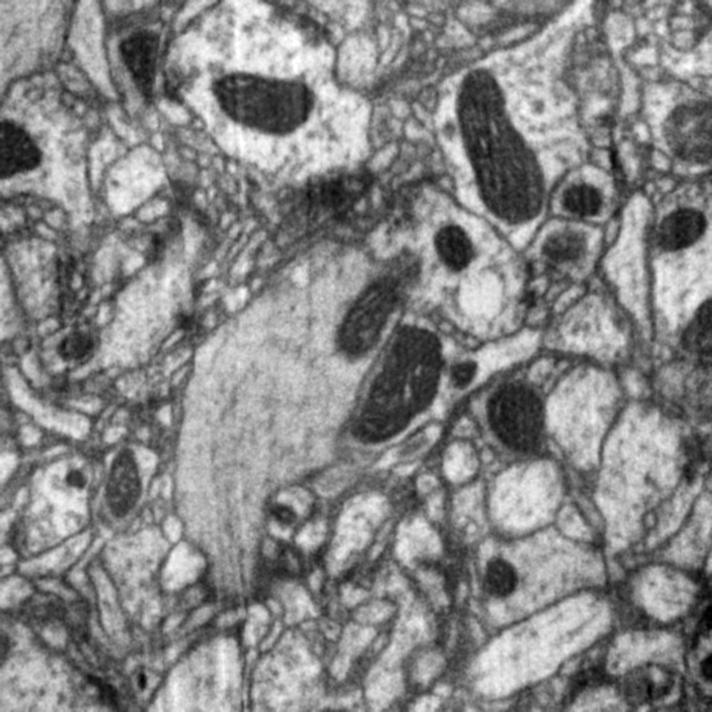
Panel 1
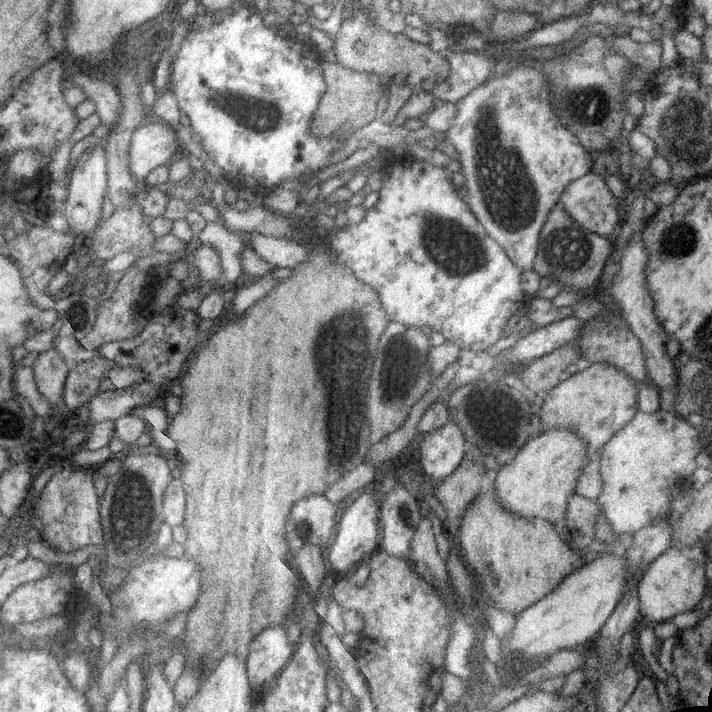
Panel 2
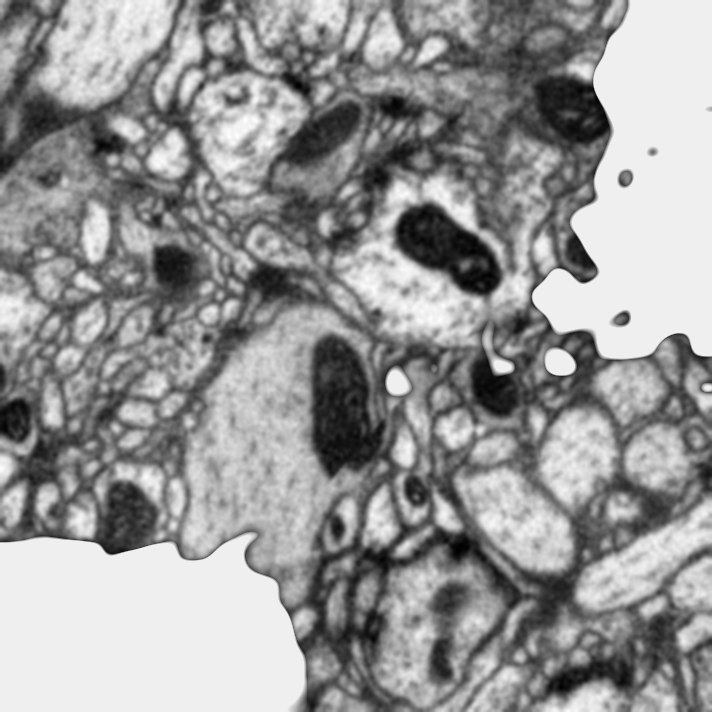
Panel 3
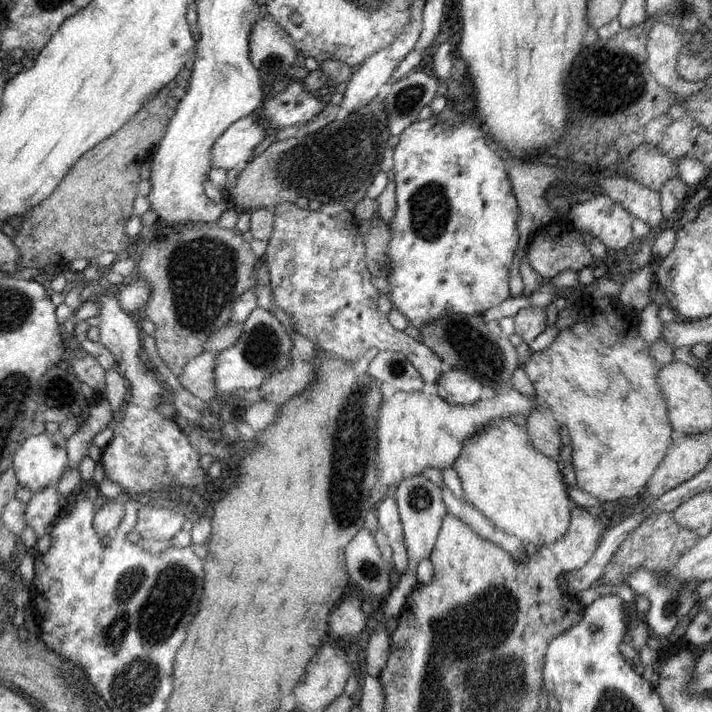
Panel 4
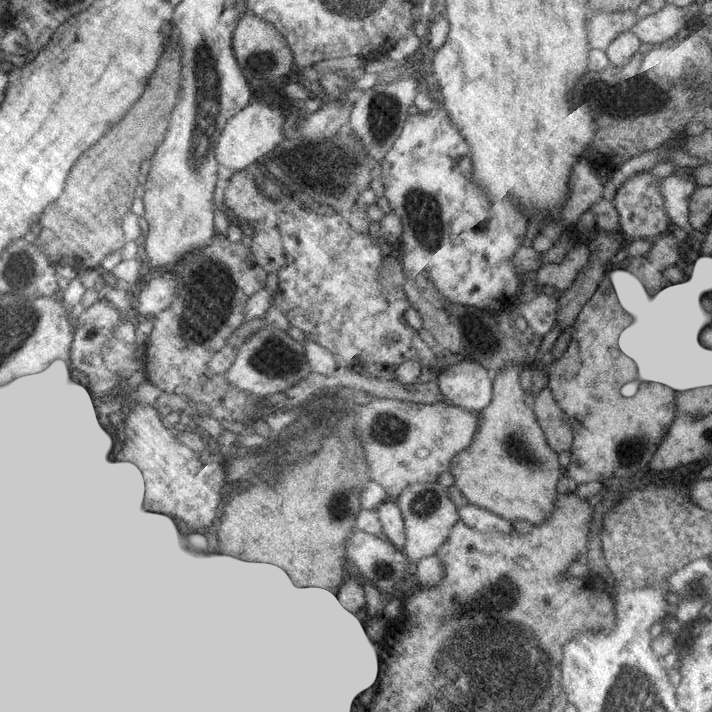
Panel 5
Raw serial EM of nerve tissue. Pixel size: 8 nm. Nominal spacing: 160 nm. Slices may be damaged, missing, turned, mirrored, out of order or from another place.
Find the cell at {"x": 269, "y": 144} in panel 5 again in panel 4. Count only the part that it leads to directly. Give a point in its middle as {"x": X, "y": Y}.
{"x": 233, "y": 150}

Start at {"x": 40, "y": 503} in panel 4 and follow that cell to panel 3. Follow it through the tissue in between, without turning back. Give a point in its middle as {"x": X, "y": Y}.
{"x": 13, "y": 505}

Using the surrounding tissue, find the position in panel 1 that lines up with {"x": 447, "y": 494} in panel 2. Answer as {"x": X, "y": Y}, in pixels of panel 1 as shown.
{"x": 464, "y": 490}

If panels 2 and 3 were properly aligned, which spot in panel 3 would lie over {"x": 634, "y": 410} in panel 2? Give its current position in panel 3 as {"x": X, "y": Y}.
{"x": 650, "y": 404}

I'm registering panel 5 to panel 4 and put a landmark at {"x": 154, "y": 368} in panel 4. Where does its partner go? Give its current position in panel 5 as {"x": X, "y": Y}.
{"x": 145, "y": 382}

